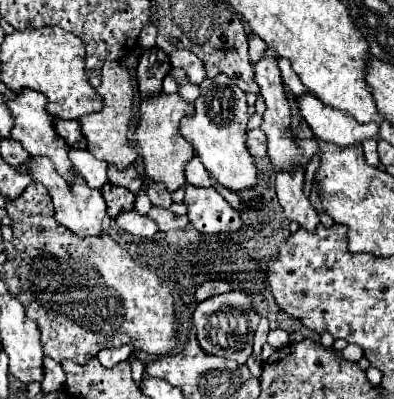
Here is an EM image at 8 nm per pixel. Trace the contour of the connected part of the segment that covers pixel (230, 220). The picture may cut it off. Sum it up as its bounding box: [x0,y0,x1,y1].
[184,184,240,234]

